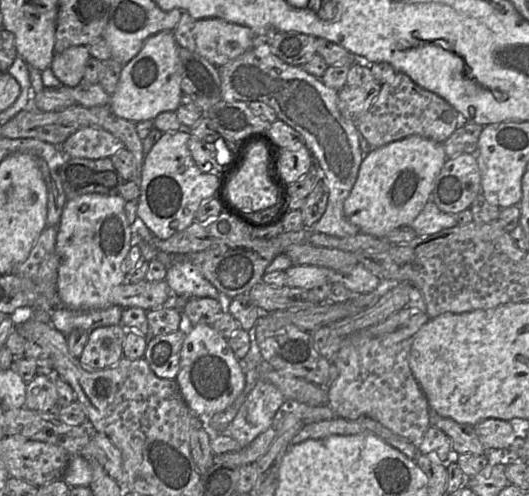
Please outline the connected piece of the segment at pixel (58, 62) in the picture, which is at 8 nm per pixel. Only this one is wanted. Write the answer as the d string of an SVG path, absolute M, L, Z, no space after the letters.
M72 46L54 55L50 68L62 85L74 88L83 81L90 57L87 46Z

